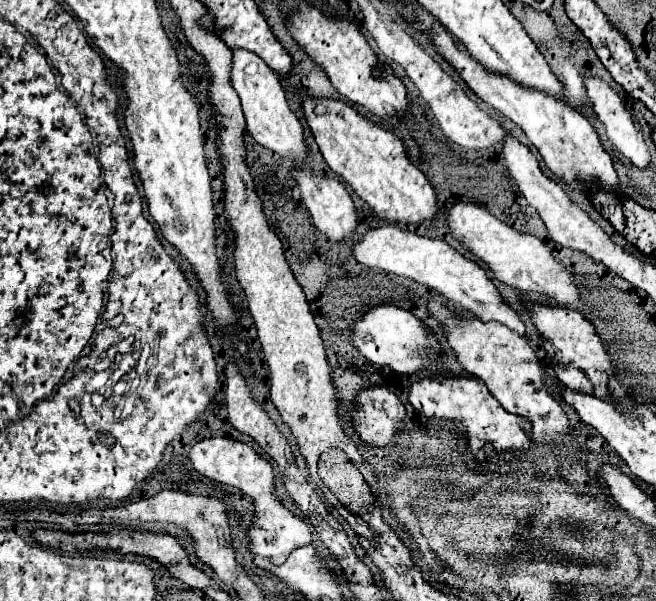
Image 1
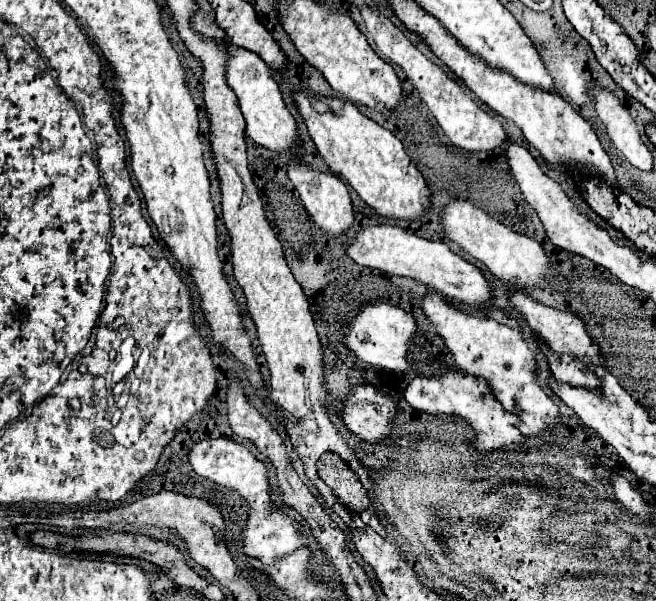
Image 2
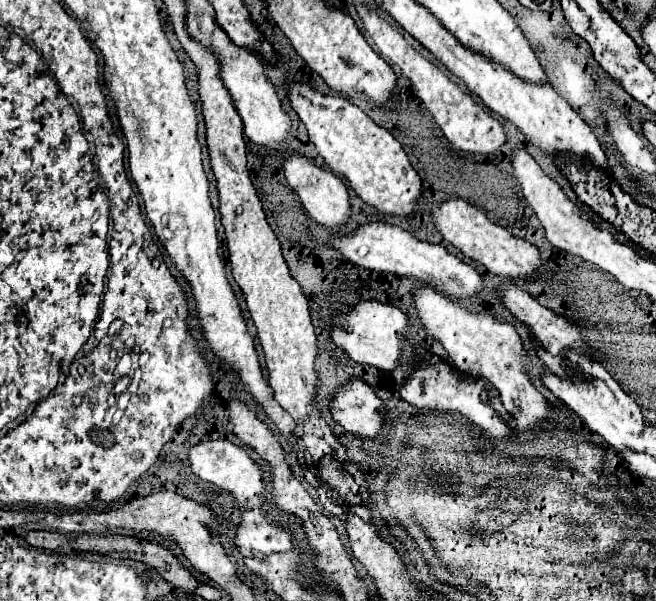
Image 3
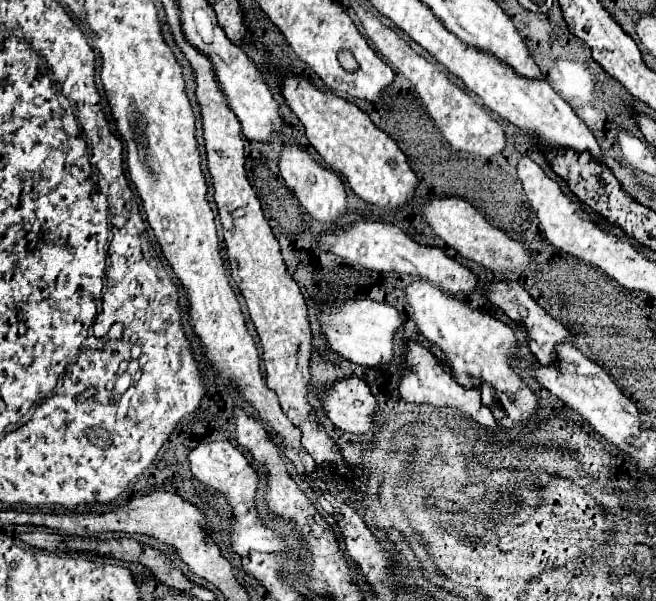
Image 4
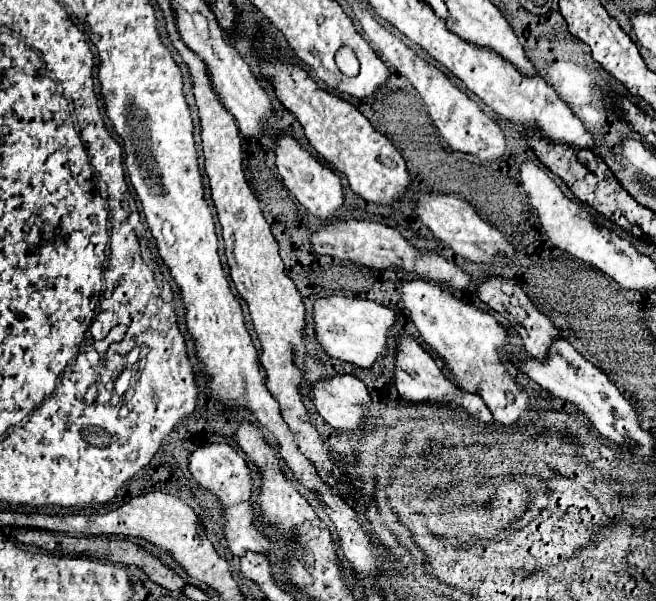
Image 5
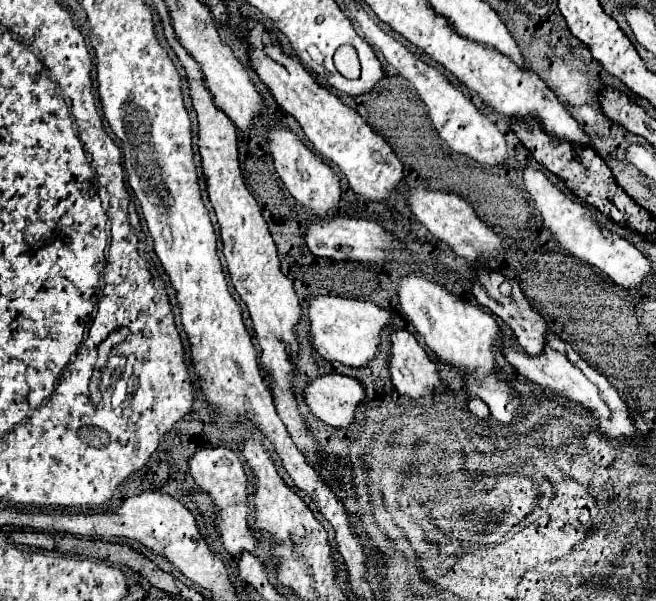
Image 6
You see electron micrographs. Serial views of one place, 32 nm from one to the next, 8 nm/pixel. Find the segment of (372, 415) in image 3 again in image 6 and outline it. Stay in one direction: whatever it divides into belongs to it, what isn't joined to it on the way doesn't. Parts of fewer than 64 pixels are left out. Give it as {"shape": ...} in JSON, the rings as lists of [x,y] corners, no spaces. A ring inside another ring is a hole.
{"shape":[[[328,374],[308,384],[304,396],[322,422],[334,428],[350,428],[358,418],[360,404],[366,400],[366,390],[356,378]]]}

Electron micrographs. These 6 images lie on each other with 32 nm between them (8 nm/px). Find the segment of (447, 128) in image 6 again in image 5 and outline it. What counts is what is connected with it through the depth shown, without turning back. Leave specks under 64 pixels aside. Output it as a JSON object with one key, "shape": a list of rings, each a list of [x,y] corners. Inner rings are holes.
{"shape":[[[354,14],[354,16],[362,24],[366,40],[390,62],[390,66],[398,74],[406,76],[412,82],[416,92],[422,96],[434,126],[438,128],[440,136],[450,144],[452,150],[468,152],[468,154],[474,154],[482,160],[494,160],[504,154],[506,142],[504,142],[502,128],[486,112],[482,112],[482,108],[472,98],[468,98],[458,86],[454,86],[444,72],[440,72],[436,66],[428,64],[426,60],[418,58],[416,52],[410,50],[398,36],[394,36],[392,32],[388,32],[380,24],[376,24],[372,14]]]}

